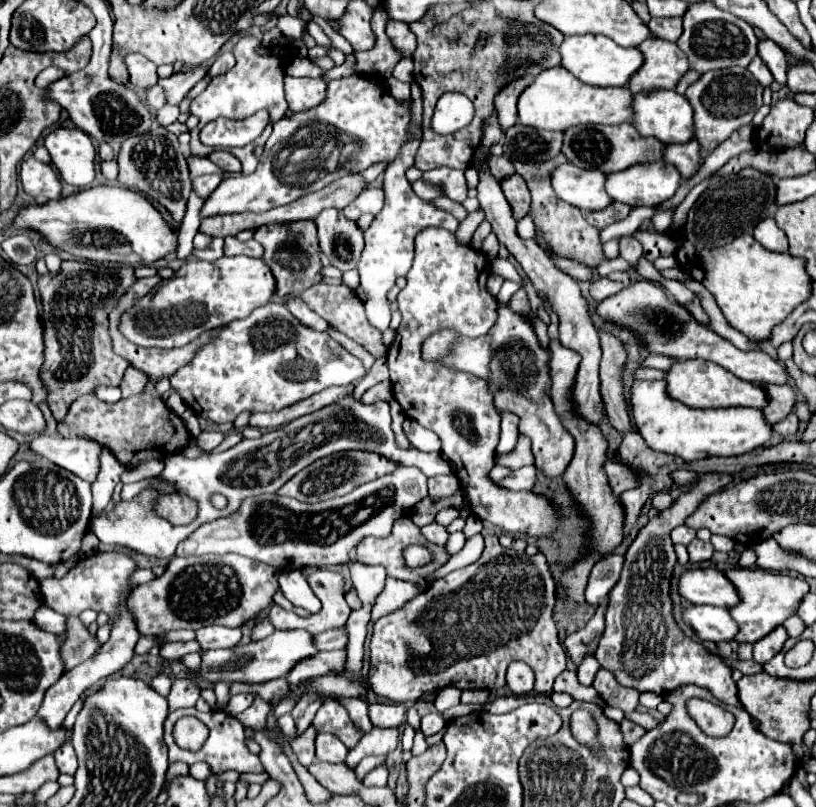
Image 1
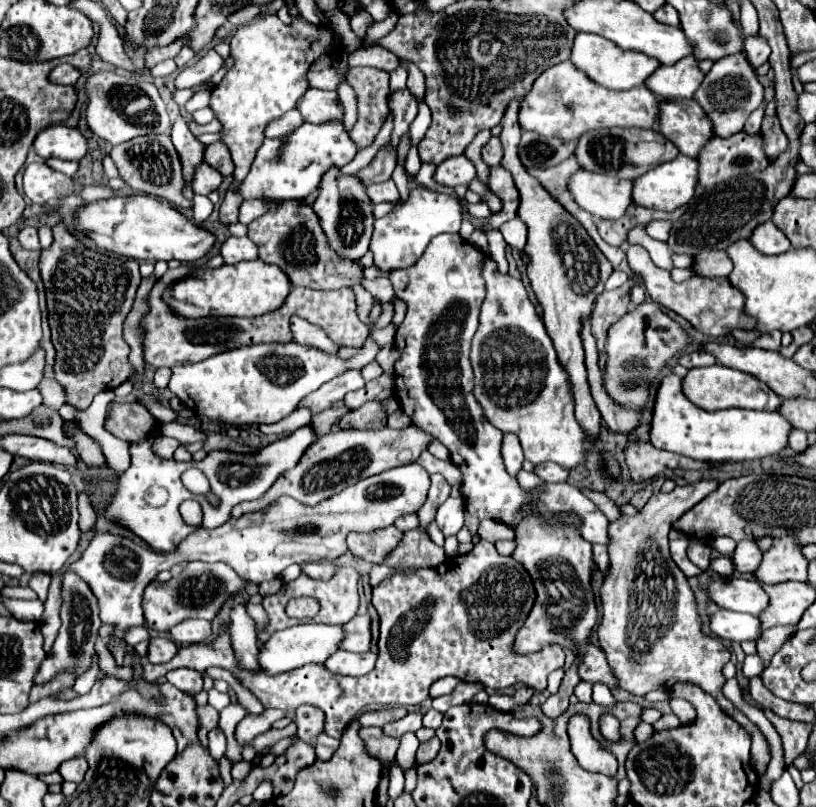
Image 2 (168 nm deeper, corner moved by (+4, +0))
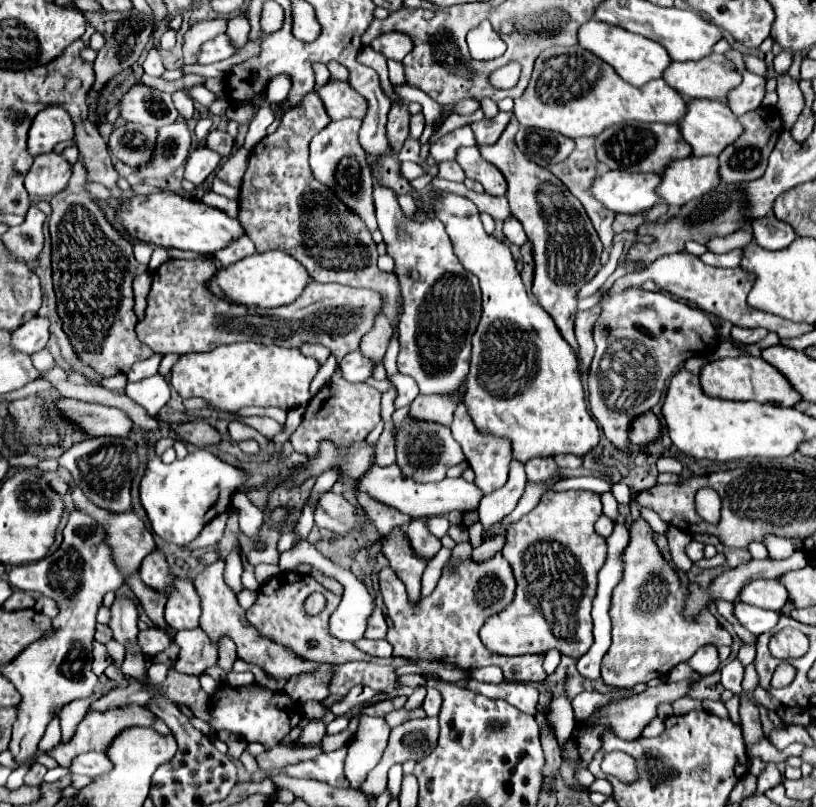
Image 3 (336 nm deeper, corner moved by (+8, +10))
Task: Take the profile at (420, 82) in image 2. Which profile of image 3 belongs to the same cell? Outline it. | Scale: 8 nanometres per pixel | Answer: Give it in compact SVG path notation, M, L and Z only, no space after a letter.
M422 112L420 114L412 114L410 116L410 138L420 138L420 134L422 134L422 130L425 127L425 118L422 116Z

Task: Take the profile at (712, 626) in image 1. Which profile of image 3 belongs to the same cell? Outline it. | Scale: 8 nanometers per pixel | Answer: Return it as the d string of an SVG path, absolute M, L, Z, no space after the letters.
M736 602L734 604L734 616L736 620L752 634L760 636L768 630L772 630L780 618L780 612L772 612L772 610L760 610L760 608L752 608L750 604L744 602Z

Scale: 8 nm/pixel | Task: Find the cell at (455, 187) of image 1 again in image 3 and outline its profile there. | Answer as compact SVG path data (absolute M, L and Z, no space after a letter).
M462 126L456 128L448 134L444 134L436 144L430 146L430 156L436 160L436 164L442 164L446 160L456 160L458 148L462 146L474 146L474 136L472 136L472 128L470 126Z

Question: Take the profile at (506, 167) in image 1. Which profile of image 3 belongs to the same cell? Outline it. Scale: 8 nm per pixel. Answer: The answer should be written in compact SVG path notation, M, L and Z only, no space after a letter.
M498 112L498 116L494 116L492 120L480 120L472 124L474 130L474 138L478 146L490 146L496 144L496 140L500 138L500 134L504 132L508 120L512 118L510 112Z

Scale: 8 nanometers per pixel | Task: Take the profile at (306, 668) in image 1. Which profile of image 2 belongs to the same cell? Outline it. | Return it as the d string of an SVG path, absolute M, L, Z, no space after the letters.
M338 650L332 654L324 666L334 672L334 674L344 674L344 676L364 676L368 674L374 664L376 664L378 654L376 652L364 652L364 654L354 654L346 650Z

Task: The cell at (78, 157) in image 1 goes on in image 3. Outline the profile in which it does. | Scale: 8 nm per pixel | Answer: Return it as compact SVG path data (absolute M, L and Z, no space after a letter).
M48 106L36 116L28 132L28 152L32 156L52 152L56 144L74 138L74 122L62 106Z

